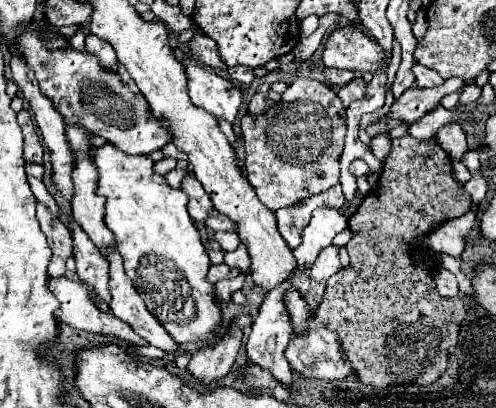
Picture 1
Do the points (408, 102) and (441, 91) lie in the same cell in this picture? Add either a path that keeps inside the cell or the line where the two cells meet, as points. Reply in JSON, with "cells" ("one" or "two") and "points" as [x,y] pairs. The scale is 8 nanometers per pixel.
{"cells":"one","points":[[414,102]]}

